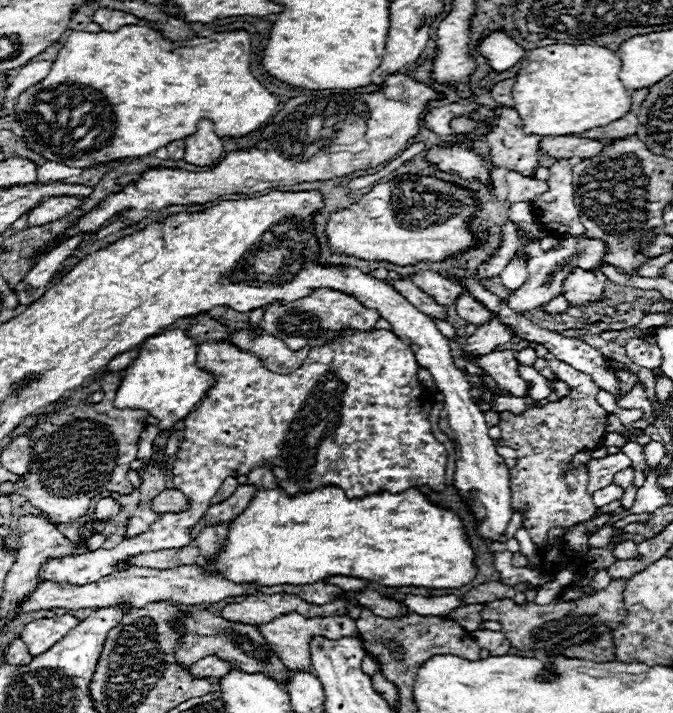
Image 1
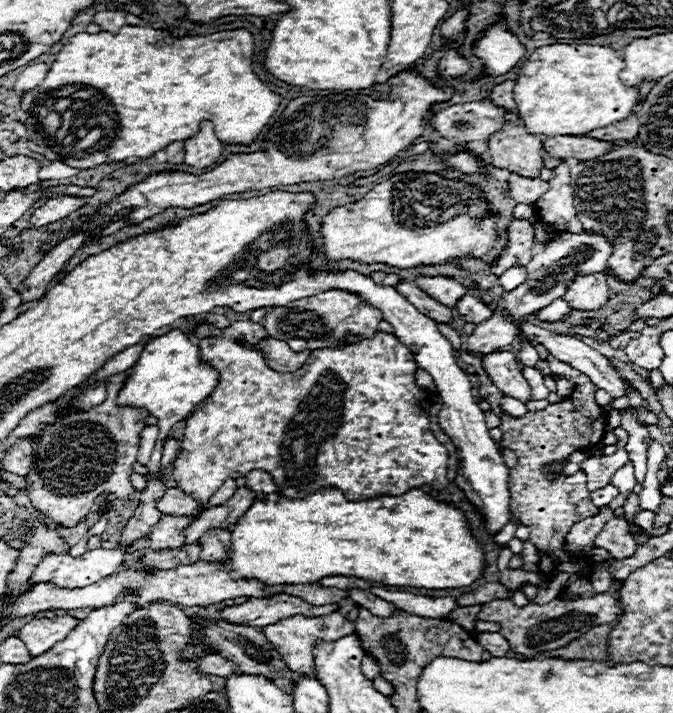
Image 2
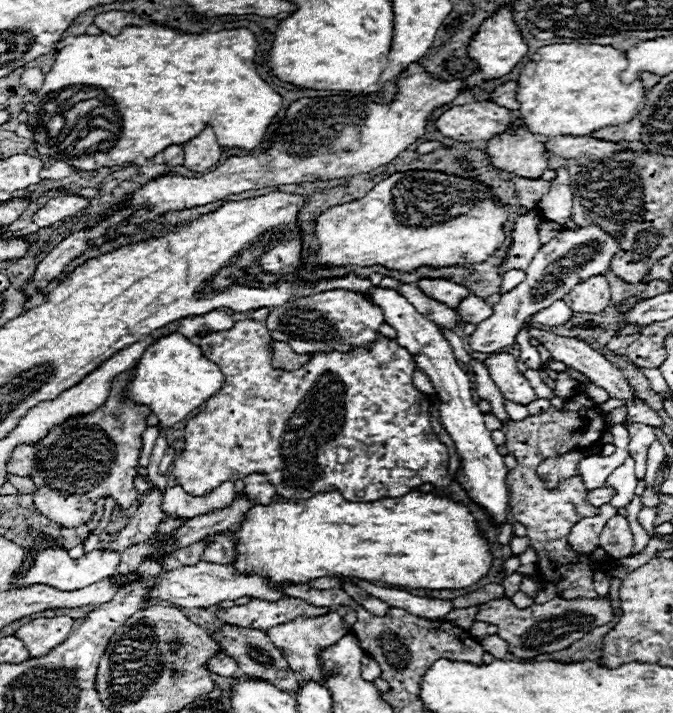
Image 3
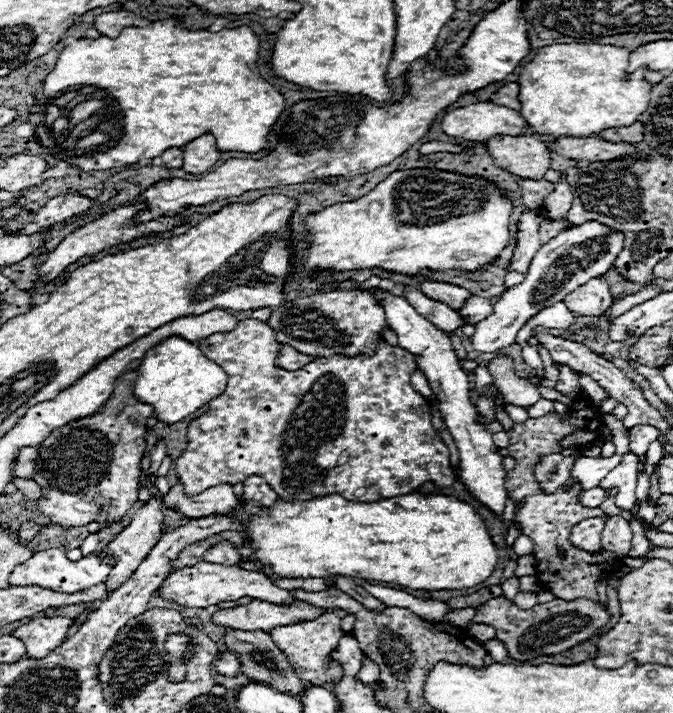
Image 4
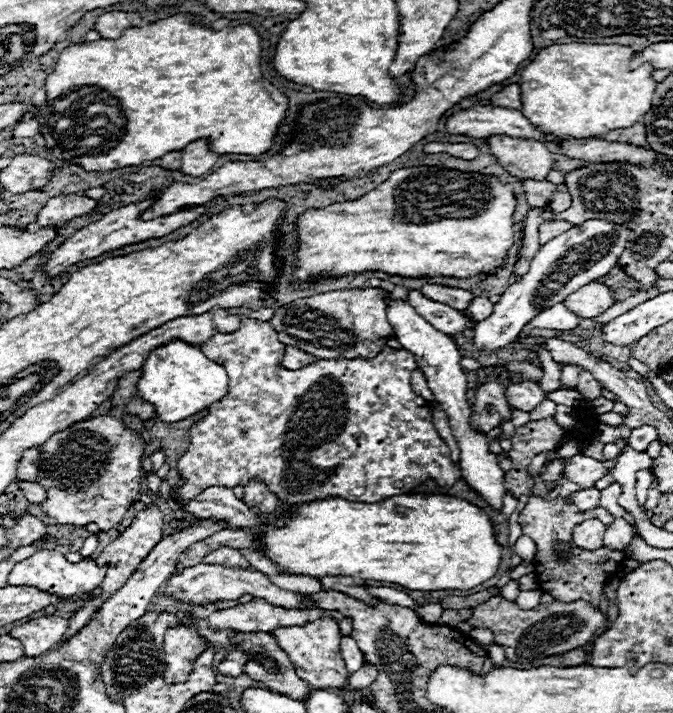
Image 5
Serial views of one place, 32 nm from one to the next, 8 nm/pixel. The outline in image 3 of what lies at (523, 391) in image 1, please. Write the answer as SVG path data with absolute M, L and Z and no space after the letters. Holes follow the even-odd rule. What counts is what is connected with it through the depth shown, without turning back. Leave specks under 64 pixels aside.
M494 354L484 362L484 366L488 368L494 384L498 386L498 390L502 392L506 400L522 404L522 406L538 400L528 380L518 374L516 360L512 354Z

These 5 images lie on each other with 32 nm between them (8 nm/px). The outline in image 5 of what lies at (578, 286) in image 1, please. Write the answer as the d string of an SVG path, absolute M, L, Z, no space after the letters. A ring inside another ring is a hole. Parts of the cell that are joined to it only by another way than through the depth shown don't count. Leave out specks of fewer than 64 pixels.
M590 282L586 286L582 286L580 290L576 290L574 294L570 294L564 300L564 306L580 316L580 318L594 318L600 316L602 312L606 312L610 306L614 304L614 298L608 290L608 286L600 284L600 282Z

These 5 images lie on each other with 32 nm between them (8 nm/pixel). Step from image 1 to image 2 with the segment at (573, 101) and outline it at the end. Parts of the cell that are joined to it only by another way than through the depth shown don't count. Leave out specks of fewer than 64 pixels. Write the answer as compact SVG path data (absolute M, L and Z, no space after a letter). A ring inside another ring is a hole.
M552 44L542 46L530 54L522 64L520 76L514 88L514 100L518 104L518 116L530 134L542 136L584 136L596 128L604 128L626 120L640 104L638 86L624 86L618 78L624 70L624 58L618 50L598 44Z

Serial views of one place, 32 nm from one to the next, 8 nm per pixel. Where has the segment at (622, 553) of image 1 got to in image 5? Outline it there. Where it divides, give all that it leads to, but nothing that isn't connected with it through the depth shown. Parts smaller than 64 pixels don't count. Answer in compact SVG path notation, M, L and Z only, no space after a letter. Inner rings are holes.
M616 518L604 534L604 546L612 546L612 548L626 548L632 542L632 526L624 520L624 518Z

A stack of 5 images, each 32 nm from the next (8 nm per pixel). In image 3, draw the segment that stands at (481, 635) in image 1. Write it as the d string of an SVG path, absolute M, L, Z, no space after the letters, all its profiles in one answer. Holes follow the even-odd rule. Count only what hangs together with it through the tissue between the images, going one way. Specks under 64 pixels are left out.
M494 634L494 636L488 636L488 638L484 638L484 640L480 640L480 644L482 644L484 650L486 650L488 654L492 654L494 658L498 658L498 660L506 660L506 658L508 658L506 642L504 642L502 638L498 638L496 634Z

